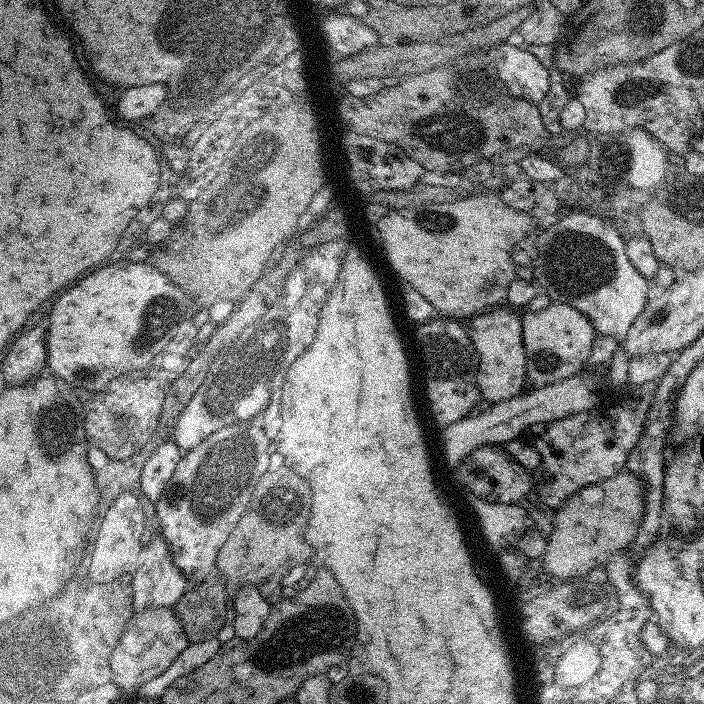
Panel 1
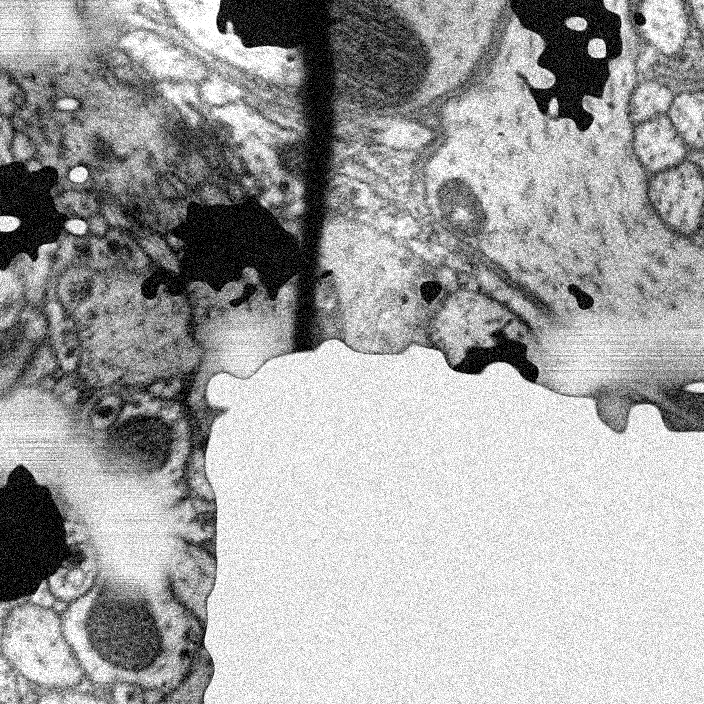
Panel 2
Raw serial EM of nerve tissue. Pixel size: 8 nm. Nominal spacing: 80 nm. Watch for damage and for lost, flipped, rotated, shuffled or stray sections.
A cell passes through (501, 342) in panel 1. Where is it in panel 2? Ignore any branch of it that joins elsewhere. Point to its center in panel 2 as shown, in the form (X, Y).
(127, 629)

